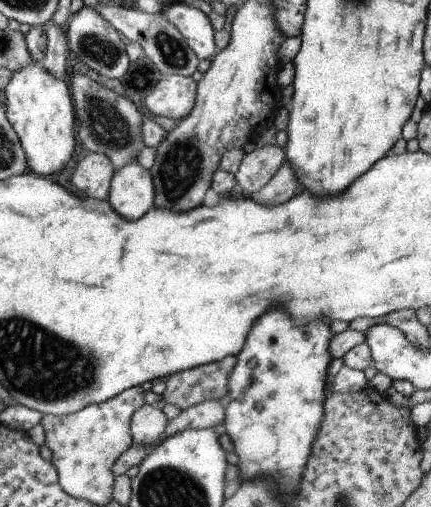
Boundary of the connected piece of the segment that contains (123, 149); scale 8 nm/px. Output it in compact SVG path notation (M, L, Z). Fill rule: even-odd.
M73 74L70 77L75 116L79 123L79 140L83 146L91 153L105 153L109 156L115 172L127 163L137 163L136 154L141 147L145 147L140 137L144 117L137 111L137 107L125 96L118 95L87 75Z

